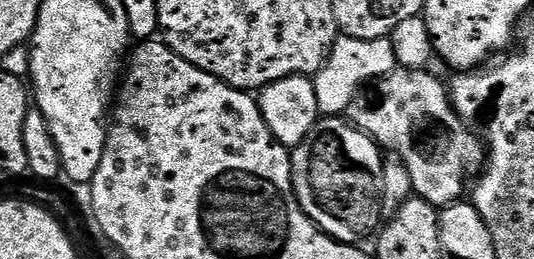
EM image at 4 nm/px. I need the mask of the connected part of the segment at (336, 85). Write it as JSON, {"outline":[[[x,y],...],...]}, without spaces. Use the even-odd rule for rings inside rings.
{"outline":[[[340,35],[339,41],[335,43],[325,62],[325,66],[313,77],[320,117],[342,117],[350,109],[355,97],[360,95],[364,86],[370,85],[382,76],[387,76],[390,72],[395,71],[396,67],[393,46],[388,37],[362,40],[361,38]]]}

